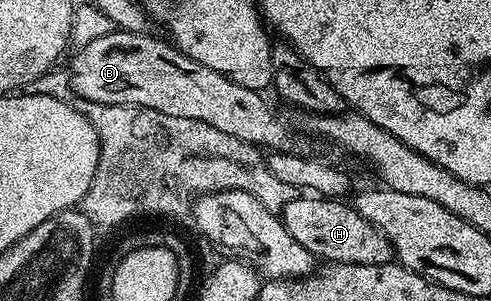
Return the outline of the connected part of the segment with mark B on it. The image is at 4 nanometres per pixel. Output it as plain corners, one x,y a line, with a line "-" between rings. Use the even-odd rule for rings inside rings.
112,30
82,45
69,67
72,93
89,102
136,104
139,108
161,110
161,114
173,114
173,118
209,122
209,126
217,126
217,130
233,134
233,138
241,138
260,150
312,155
312,141
306,135
295,136
262,91
241,86
225,78
225,74
201,66
201,62
189,58
174,44
153,35

